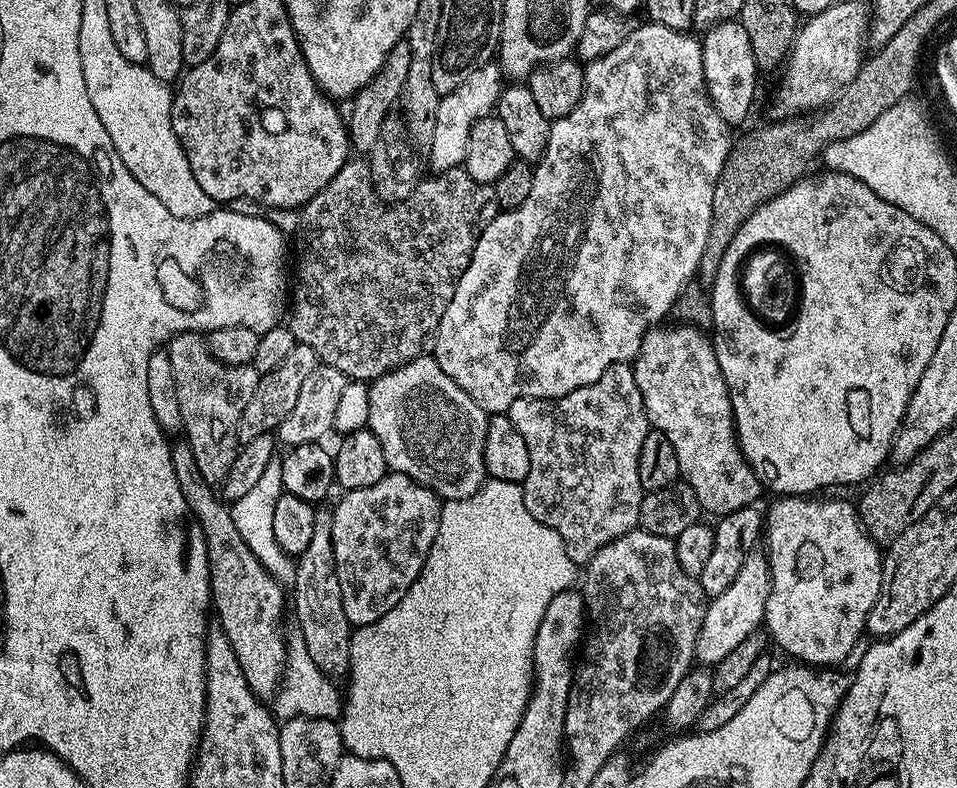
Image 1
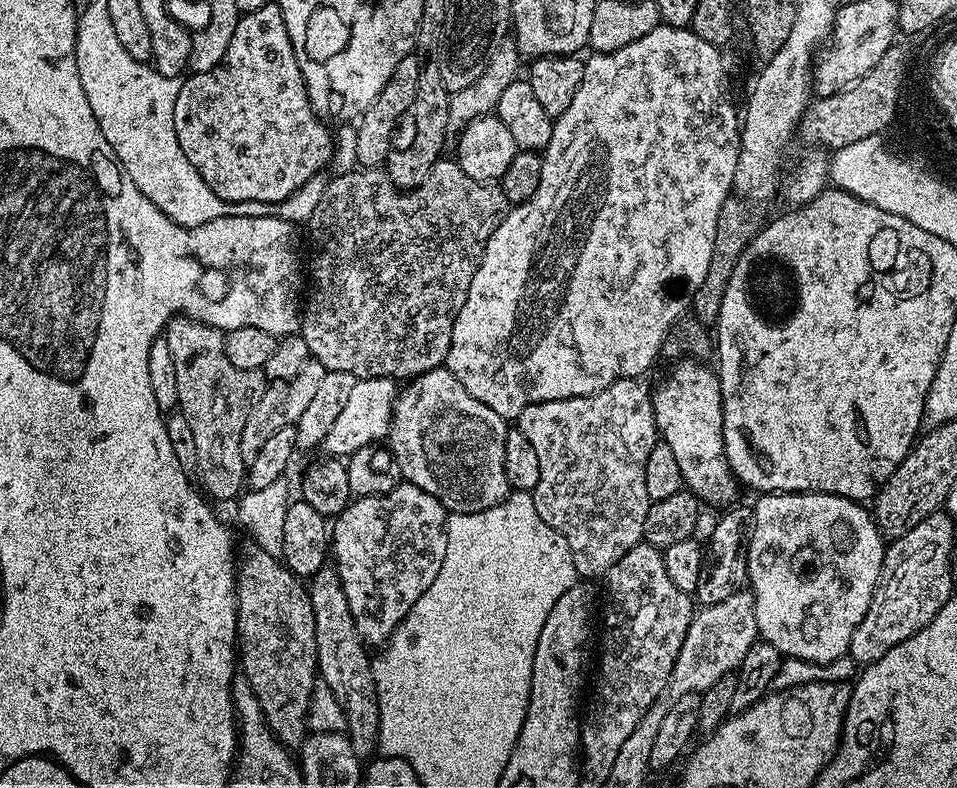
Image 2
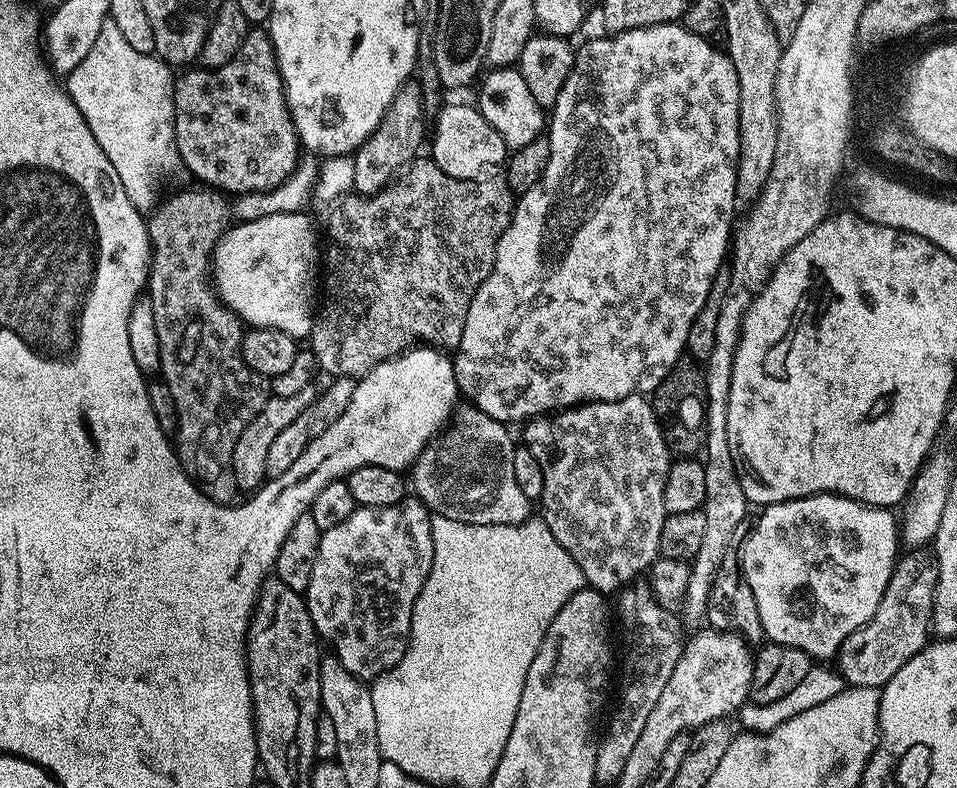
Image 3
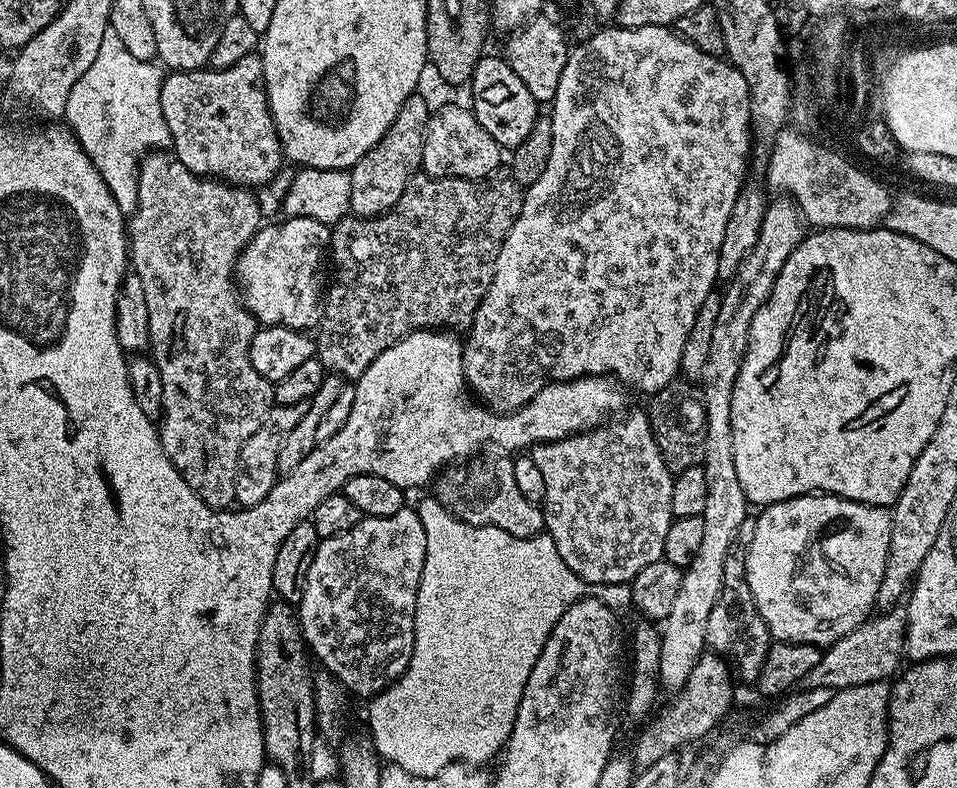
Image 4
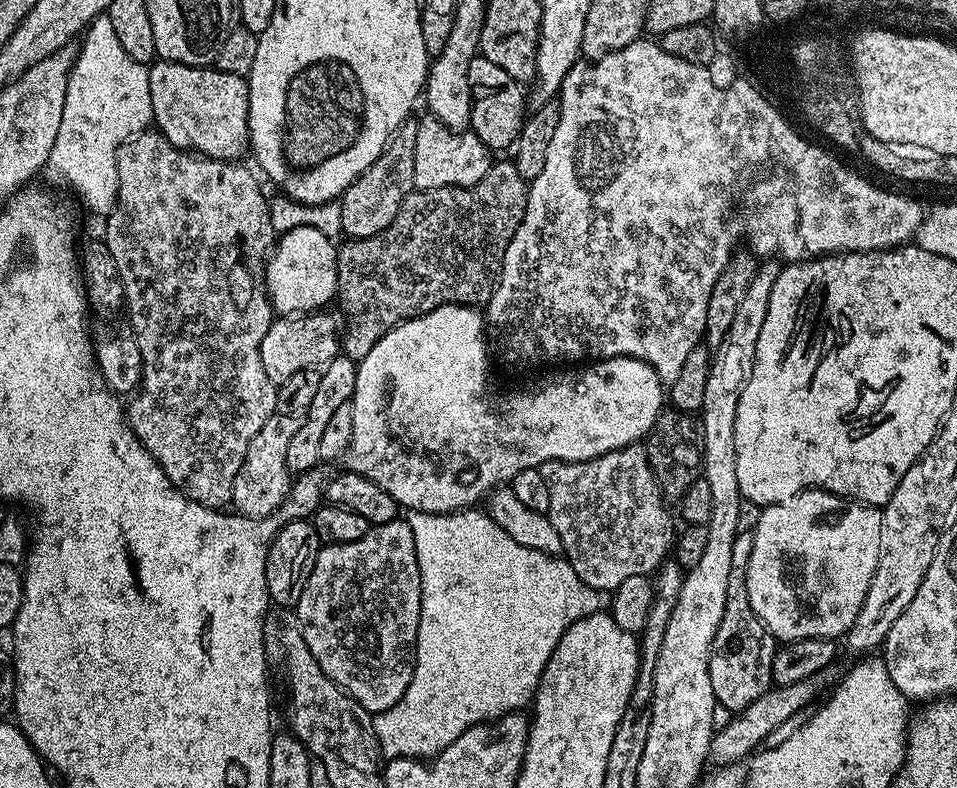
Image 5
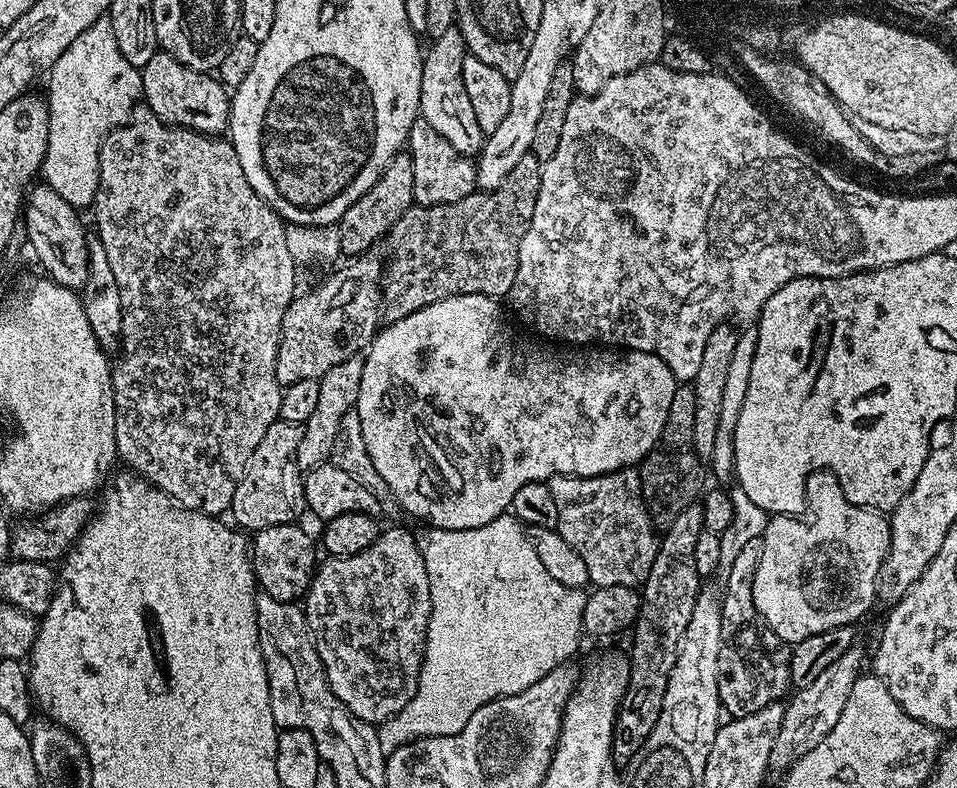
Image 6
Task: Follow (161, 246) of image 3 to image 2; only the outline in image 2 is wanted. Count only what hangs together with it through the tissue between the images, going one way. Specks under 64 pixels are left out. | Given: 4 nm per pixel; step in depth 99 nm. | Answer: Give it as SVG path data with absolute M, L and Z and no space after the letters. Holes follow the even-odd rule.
M176 318L166 329L170 358L174 358L174 375L178 378L176 403L179 411L184 411L184 420L192 435L190 451L196 458L199 487L209 487L207 495L213 501L228 500L239 488L244 472L246 474L245 461L240 458L242 426L246 426L246 418L260 397L262 376L259 371L238 370L238 366L226 358L221 329L204 326L201 332L192 332L195 328L198 328L197 321Z

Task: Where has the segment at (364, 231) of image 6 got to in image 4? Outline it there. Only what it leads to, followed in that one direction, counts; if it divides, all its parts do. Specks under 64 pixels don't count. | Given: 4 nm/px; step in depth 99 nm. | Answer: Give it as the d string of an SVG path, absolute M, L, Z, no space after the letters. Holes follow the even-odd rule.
M420 94L402 102L402 108L390 122L386 134L350 170L350 212L361 218L382 216L389 212L402 196L412 176L422 168L424 131L428 125L430 107Z

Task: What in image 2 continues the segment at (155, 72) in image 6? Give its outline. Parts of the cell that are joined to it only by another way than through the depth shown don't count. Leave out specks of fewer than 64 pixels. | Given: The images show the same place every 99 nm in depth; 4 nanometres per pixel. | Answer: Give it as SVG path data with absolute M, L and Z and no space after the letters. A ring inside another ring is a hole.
M266 2L261 8L241 15L222 63L205 72L191 73L181 83L176 99L176 130L182 154L186 154L190 166L194 166L218 199L234 203L282 203L308 179L329 167L334 136L328 133L315 111L280 5Z

